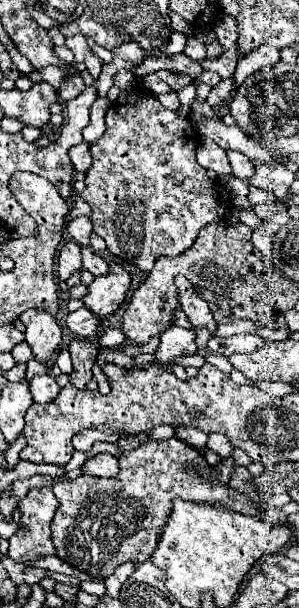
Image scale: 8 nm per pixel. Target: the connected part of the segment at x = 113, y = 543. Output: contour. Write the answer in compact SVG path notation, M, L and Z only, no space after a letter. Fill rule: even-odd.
M170 437L164 441L152 439L140 445L138 449L134 449L134 453L126 453L124 457L120 457L120 475L114 479L100 479L90 475L80 475L72 481L54 479L52 491L60 501L60 507L52 521L52 543L56 545L58 557L90 575L108 577L114 573L116 567L120 567L126 561L136 561L136 563L150 561L160 541L160 533L172 513L174 499L182 497L186 501L202 501L202 503L218 503L218 505L232 503L232 501L236 501L238 505L248 503L246 493L236 491L224 483L206 481L202 477L204 471L212 471L206 459L200 457L200 453L194 447L186 445L176 437Z

